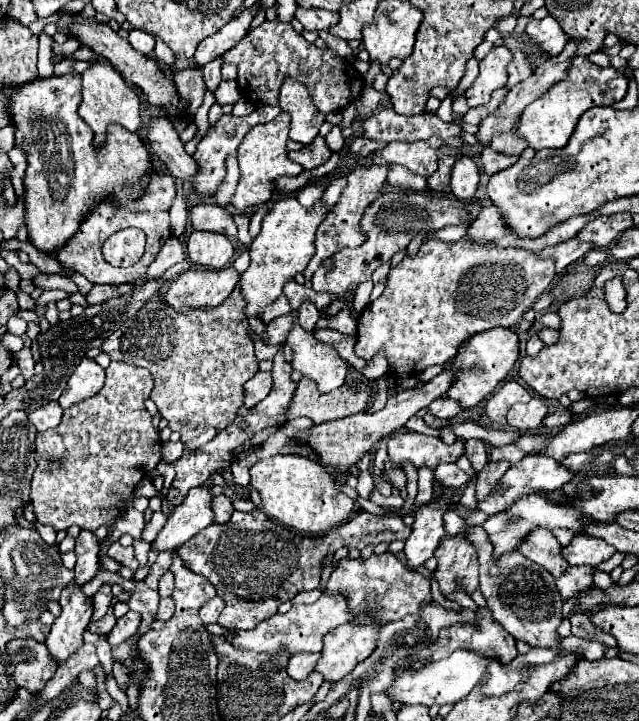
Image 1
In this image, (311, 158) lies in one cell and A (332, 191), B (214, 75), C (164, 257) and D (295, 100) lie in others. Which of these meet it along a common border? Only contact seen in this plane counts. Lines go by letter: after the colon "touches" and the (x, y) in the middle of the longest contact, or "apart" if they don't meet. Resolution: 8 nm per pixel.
A: apart
B: apart
C: apart
D: touches (311, 140)

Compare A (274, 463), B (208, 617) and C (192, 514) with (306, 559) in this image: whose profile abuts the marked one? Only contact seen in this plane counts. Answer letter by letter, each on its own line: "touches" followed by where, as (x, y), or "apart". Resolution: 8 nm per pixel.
A: touches (301, 532)
B: touches (223, 608)
C: touches (194, 535)

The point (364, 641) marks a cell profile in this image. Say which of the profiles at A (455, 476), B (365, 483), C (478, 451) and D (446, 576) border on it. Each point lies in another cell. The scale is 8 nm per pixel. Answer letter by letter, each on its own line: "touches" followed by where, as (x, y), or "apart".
A: apart
B: apart
C: apart
D: apart

